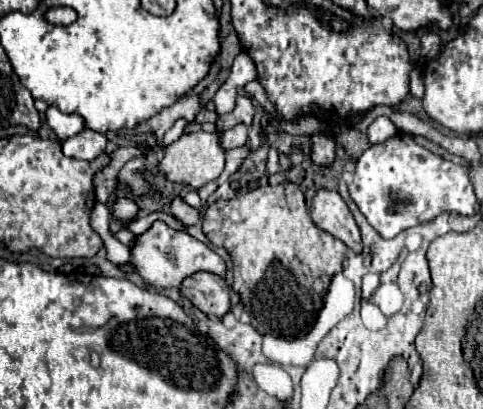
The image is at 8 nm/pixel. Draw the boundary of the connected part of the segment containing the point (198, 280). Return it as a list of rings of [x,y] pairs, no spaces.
[[[197,272],[183,280],[181,294],[207,316],[223,318],[229,312],[229,288],[217,274]]]

